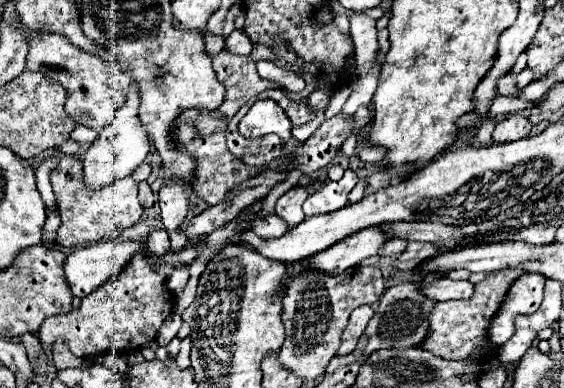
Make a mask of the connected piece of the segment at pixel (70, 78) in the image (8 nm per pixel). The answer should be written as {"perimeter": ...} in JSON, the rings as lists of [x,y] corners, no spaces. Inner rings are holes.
{"perimeter":[[[22,26],[22,30],[28,42],[26,68],[56,78],[68,90],[66,112],[78,124],[92,128],[96,132],[108,126],[108,122],[112,122],[114,118],[114,112],[124,104],[132,78],[124,74],[116,64],[110,64],[96,54],[84,54],[84,50],[76,50],[76,46],[72,46],[60,34],[50,34],[50,32],[42,34],[38,30],[30,30],[28,26]]]}

